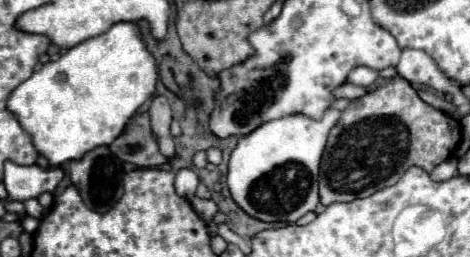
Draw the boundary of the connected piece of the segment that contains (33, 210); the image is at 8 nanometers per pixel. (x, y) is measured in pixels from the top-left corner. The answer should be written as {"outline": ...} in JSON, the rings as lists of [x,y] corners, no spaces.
{"outline":[[[36,198],[26,200],[26,202],[24,202],[24,208],[26,208],[26,214],[28,214],[28,216],[38,218],[38,220],[40,220],[40,218],[46,214],[46,208],[42,208],[42,206],[40,206],[40,202],[38,202]]]}

